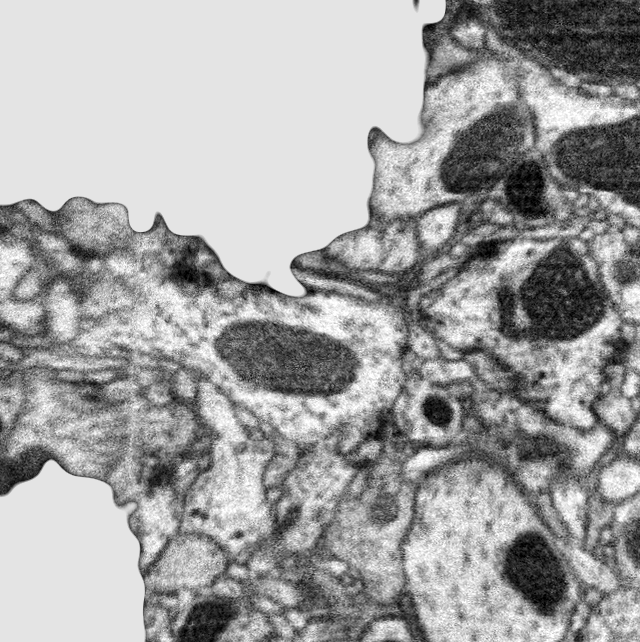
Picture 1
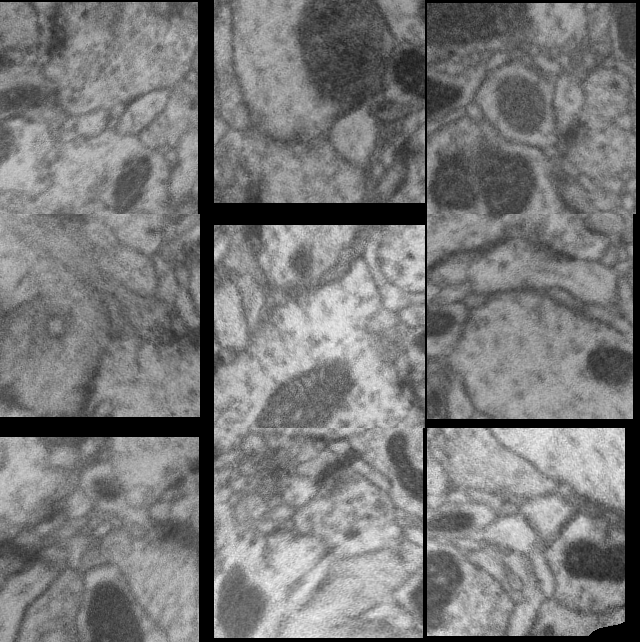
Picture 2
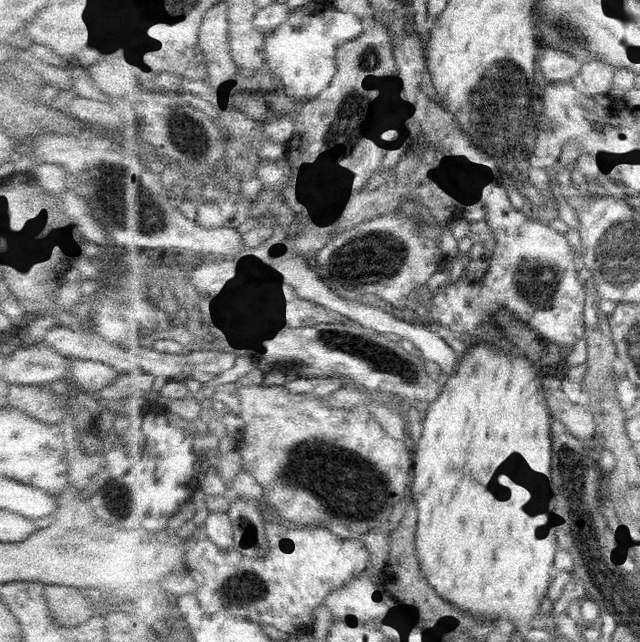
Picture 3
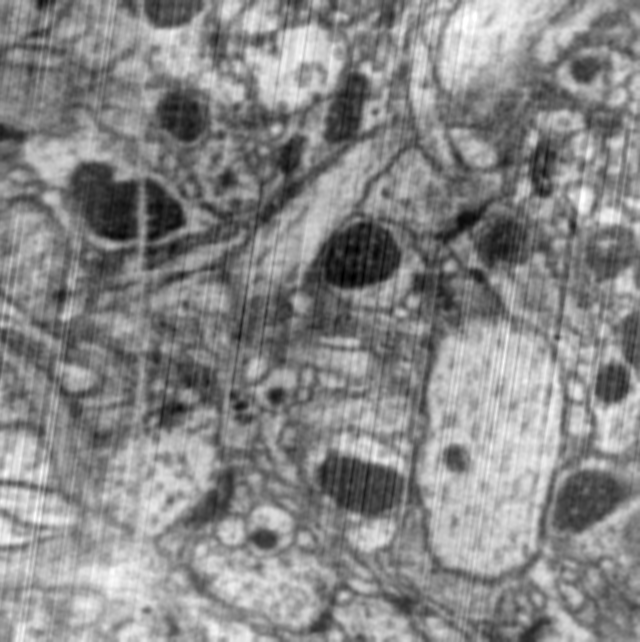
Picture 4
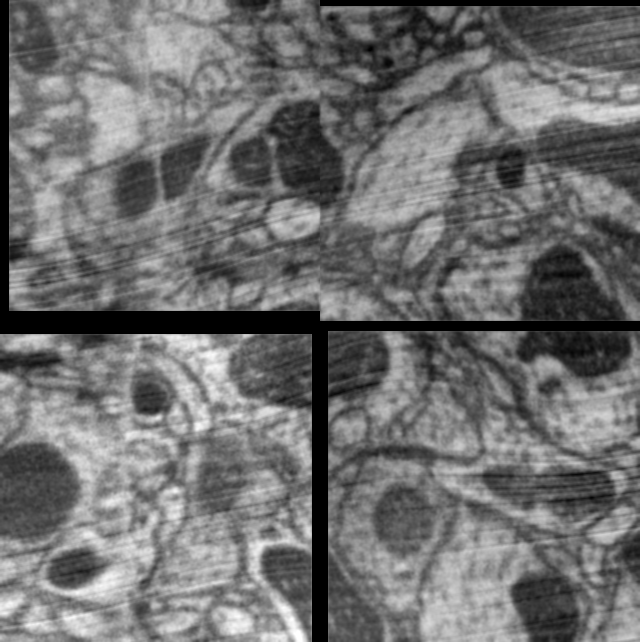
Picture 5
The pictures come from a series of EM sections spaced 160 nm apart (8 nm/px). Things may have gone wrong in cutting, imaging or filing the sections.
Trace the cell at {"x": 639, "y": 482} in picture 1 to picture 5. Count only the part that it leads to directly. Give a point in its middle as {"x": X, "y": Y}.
{"x": 610, "y": 532}

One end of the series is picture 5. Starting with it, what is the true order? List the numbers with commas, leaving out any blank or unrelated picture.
5, 1, 2, 3, 4

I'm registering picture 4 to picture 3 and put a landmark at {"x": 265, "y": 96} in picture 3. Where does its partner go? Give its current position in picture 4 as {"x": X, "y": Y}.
{"x": 264, "y": 99}

